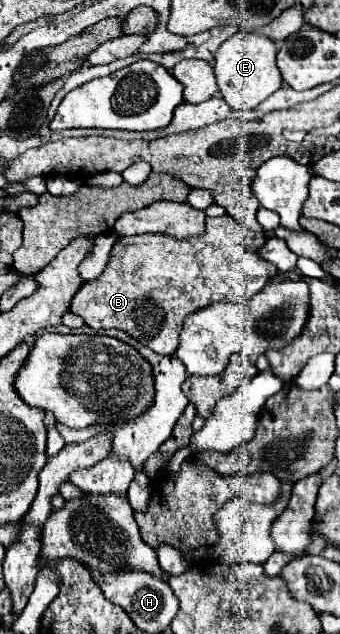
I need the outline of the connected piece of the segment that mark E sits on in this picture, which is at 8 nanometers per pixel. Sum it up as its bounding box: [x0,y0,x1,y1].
[213,31,283,111]

